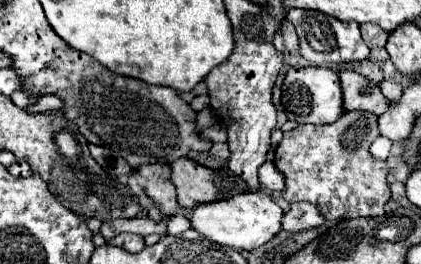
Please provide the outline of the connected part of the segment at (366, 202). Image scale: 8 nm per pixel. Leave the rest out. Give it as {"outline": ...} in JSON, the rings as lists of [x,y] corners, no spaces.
{"outline":[[[343,113],[335,123],[329,125],[299,125],[297,129],[283,135],[275,149],[275,167],[285,175],[285,191],[281,193],[289,203],[309,201],[319,207],[321,215],[329,221],[341,221],[351,217],[377,217],[385,215],[385,203],[391,197],[387,185],[387,161],[379,161],[369,153],[369,145],[379,135],[377,117],[371,113]]]}

